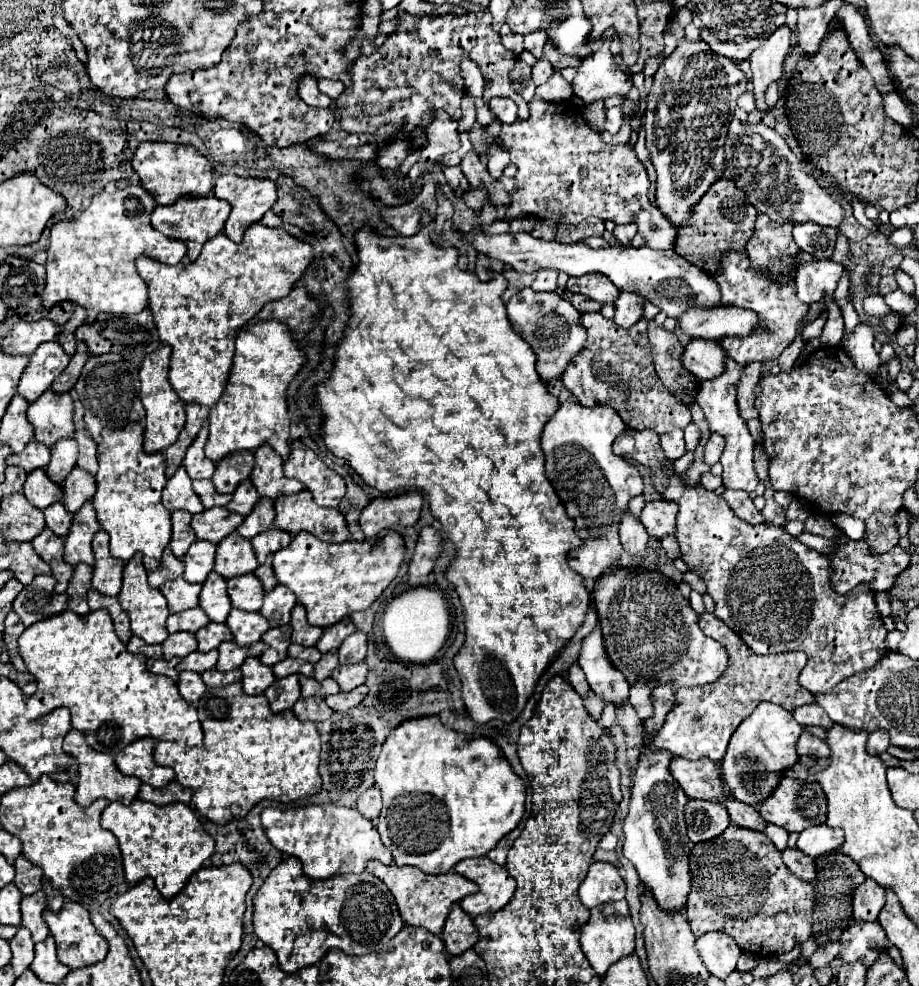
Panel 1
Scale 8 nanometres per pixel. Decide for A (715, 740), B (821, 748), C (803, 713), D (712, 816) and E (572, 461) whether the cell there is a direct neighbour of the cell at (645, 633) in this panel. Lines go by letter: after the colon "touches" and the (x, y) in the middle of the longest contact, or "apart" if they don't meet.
A: touches (721, 644)
B: apart
C: apart
D: apart
E: touches (603, 573)

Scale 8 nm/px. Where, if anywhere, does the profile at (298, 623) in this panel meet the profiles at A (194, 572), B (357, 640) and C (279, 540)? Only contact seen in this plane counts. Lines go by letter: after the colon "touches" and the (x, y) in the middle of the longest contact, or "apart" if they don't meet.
A: apart
B: apart
C: apart

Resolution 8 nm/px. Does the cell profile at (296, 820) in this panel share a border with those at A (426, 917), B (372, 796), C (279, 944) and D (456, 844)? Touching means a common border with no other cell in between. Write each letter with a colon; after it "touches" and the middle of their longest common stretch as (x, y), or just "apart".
A: touches (378, 861)
B: touches (364, 816)
C: touches (322, 879)
D: touches (383, 843)

